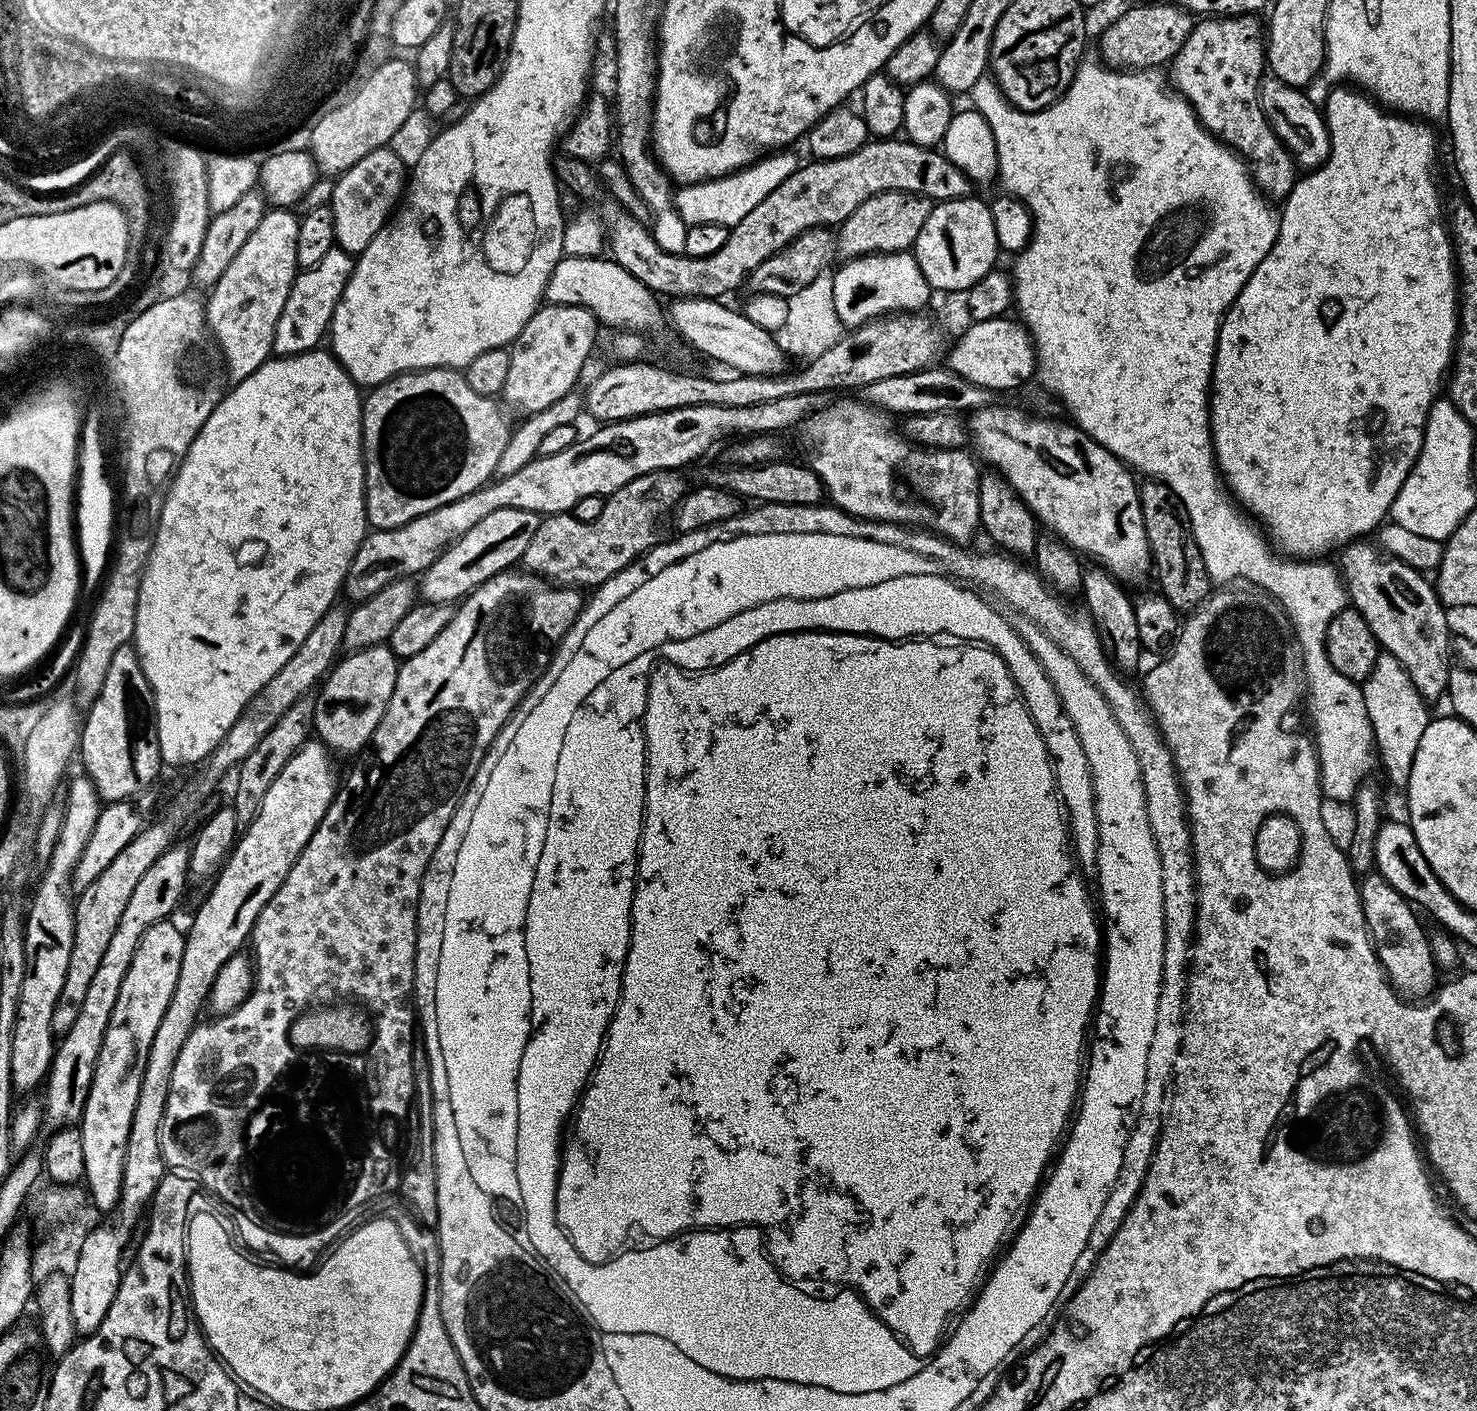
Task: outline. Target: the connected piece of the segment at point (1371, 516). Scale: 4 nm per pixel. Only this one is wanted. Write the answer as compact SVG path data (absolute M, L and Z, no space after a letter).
M1336 86L1336 89L1329 94L1328 101L1322 104L1322 111L1324 120L1328 123L1328 133L1330 134L1328 161L1321 168L1313 168L1307 174L1301 175L1296 183L1292 185L1290 194L1285 196L1282 201L1284 209L1281 207L1278 212L1280 229L1278 230L1278 238L1274 242L1274 246L1270 246L1270 254L1266 254L1266 258L1262 258L1262 262L1258 262L1258 266L1254 270L1254 274L1250 274L1246 286L1242 286L1238 298L1234 298L1234 302L1228 307L1228 312L1224 316L1224 321L1220 324L1220 333L1216 339L1216 357L1213 362L1212 386L1208 402L1209 426L1212 434L1215 465L1223 483L1226 485L1227 491L1235 497L1239 507L1249 517L1259 521L1262 528L1262 523L1264 523L1265 529L1263 528L1263 531L1266 533L1267 539L1277 549L1279 549L1278 547L1285 548L1288 551L1285 553L1292 558L1327 557L1327 552L1335 544L1344 546L1351 541L1359 541L1364 536L1363 532L1368 532L1371 528L1372 532L1385 523L1386 517L1392 511L1392 503L1395 500L1395 496L1398 494L1401 486L1403 486L1403 483L1406 482L1407 476L1419 457L1420 447L1423 445L1424 428L1427 426L1428 412L1445 387L1446 377L1449 375L1452 357L1456 350L1456 333L1458 331L1458 273L1456 270L1456 257L1454 255L1450 228L1446 223L1446 208L1444 212L1443 206L1440 205L1440 188L1436 185L1435 174L1432 173L1436 168L1436 136L1428 129L1431 127L1419 119L1409 118L1404 114L1393 114L1391 111L1385 110L1373 97L1352 86Z

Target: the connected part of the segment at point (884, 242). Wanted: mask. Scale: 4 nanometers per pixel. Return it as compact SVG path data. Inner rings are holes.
M883 192L868 198L839 225L836 247L844 258L865 256L868 253L907 252L913 247L926 222L930 218L933 201L909 192Z

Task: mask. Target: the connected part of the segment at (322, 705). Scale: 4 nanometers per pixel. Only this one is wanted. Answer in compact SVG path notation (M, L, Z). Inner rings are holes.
M387 643L348 652L344 657L345 660L341 659L324 677L315 693L311 727L329 753L341 752L348 756L369 747L374 730L378 730L382 714L386 714L386 706L394 694L400 664Z

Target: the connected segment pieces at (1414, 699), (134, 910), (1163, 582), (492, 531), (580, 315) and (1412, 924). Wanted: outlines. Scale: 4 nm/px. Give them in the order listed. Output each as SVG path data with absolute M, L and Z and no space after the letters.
M1389 654L1377 655L1372 666L1372 673L1368 679L1363 681L1362 691L1364 694L1364 705L1368 721L1372 723L1372 739L1375 751L1378 753L1378 760L1384 763L1384 772L1388 775L1388 780L1394 787L1403 789L1408 783L1408 775L1414 766L1414 754L1418 750L1418 742L1422 738L1422 730L1426 730L1430 719L1427 712L1426 701L1420 696L1418 690L1414 688L1411 678L1398 662L1398 658Z
M176 842L167 849L142 874L142 879L134 886L132 897L110 937L110 943L102 954L102 962L86 990L86 998L80 1003L78 1018L74 1018L74 1026L59 1037L52 1053L52 1065L48 1067L48 1075L42 1085L42 1119L40 1132L51 1134L61 1128L79 1125L84 1116L86 1098L90 1094L90 1086L94 1078L94 1066L98 1054L102 1050L102 1038L106 1034L106 1026L110 1026L110 1014L114 1014L114 1002L118 1002L118 990L122 990L122 978L126 978L126 970L130 970L130 962L134 962L134 950L138 950L138 942L142 934L150 930L162 920L169 919L172 911L180 904L184 896L184 883L190 879L188 871L187 843Z
M1148 478L1139 485L1142 522L1146 530L1148 548L1152 551L1151 567L1160 583L1159 591L1177 613L1193 612L1213 591L1214 584L1208 575L1198 542L1194 538L1190 521L1184 515L1184 503L1162 480Z
M494 510L494 514L486 514L486 518L482 518L482 522L478 522L478 526L466 530L466 534L462 534L462 538L458 538L458 542L454 542L439 558L431 564L428 569L422 573L418 580L418 592L427 603L430 604L447 604L459 602L473 592L479 584L484 584L491 576L497 576L500 572L507 572L513 567L512 564L521 559L526 550L526 546L530 546L530 538L534 538L534 534L538 530L541 517L530 510Z
M545 303L537 308L530 322L522 326L522 334L518 334L518 338L510 345L510 371L502 393L503 403L509 409L512 407L514 411L520 412L519 414L533 416L538 410L546 410L546 406L558 402L558 398L573 391L596 348L596 328L598 329L598 321L594 314L582 306Z
M1377 872L1363 877L1358 889L1368 935L1388 983L1405 999L1420 1000L1431 995L1438 982L1438 971L1433 962L1429 935L1414 914L1415 909Z

